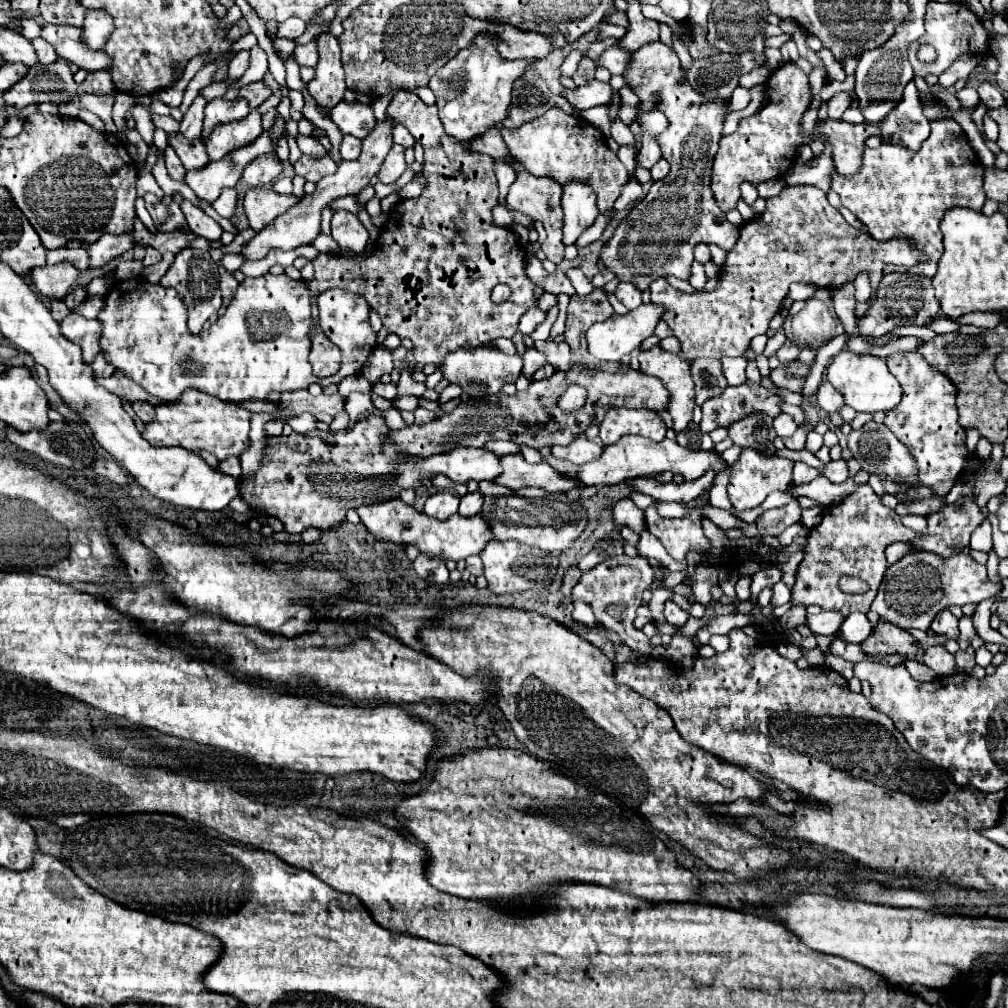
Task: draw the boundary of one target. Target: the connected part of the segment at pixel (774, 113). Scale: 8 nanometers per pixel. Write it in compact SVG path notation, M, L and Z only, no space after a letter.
M784 63L772 72L769 78L768 103L754 116L746 118L746 134L734 132L730 136L722 136L720 140L720 150L712 166L712 192L718 206L724 212L736 208L738 188L742 182L750 182L752 186L758 186L760 182L772 180L776 176L784 176L790 164L794 162L796 148L808 144L816 136L816 132L812 132L808 138L802 138L798 132L802 114L806 112L812 100L808 76L795 63Z

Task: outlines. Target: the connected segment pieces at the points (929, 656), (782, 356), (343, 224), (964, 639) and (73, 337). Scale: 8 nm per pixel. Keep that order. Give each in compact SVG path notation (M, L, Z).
M944 646L926 648L926 652L924 652L924 664L930 666L940 678L958 672L958 666L956 666L954 656Z
M788 340L788 342L786 342L786 344L776 352L776 356L778 356L778 360L780 360L782 364L786 364L786 362L794 360L794 358L798 356L798 352L800 352L800 350L798 350L798 348Z
M336 210L332 216L332 238L342 250L352 250L360 254L366 248L368 230L358 220L358 216L346 210Z
M962 616L960 618L960 636L958 636L958 644L960 648L968 648L970 646L970 640L974 640L978 634L974 630L974 624L972 624L972 616Z
M72 312L60 322L60 332L64 338L70 342L78 344L82 348L82 360L92 362L94 356L100 352L98 346L98 336L100 336L100 322L98 320L88 320L82 314Z

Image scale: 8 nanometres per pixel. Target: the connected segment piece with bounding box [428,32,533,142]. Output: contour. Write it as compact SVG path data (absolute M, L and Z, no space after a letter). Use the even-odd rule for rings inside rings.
M490 32L474 36L470 48L458 52L442 70L436 72L434 78L430 78L428 86L436 96L444 130L460 142L470 142L506 118L512 104L514 80L522 76L524 68L533 62L533 59L502 60L502 56L498 56L496 42L498 36Z

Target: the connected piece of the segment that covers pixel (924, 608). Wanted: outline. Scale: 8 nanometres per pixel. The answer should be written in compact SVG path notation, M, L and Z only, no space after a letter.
M930 552L906 554L898 562L890 564L882 580L882 586L872 602L872 612L882 620L896 624L904 630L928 630L936 614L952 604L978 604L1000 592L1000 584L992 584L986 576L986 566L974 562L966 554L954 554L950 558L940 558Z

